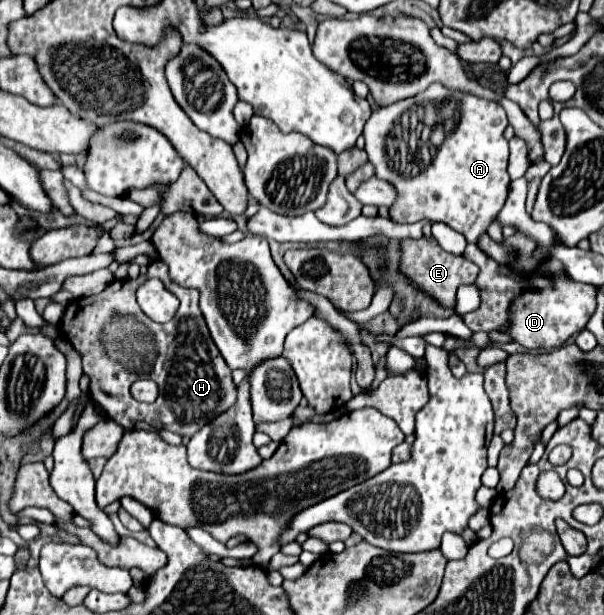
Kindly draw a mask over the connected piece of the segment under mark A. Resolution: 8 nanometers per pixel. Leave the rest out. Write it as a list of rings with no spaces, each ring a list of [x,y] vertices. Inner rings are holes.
[[[439,83],[430,85],[426,91],[412,98],[377,108],[367,120],[363,136],[365,136],[365,152],[369,156],[369,162],[375,166],[375,176],[389,182],[397,190],[397,200],[389,208],[389,218],[397,224],[413,224],[419,220],[429,220],[431,224],[443,222],[453,230],[461,232],[467,238],[467,242],[475,244],[477,236],[485,234],[489,224],[497,218],[509,194],[511,184],[511,178],[507,174],[509,146],[507,140],[503,138],[507,124],[509,124],[507,114],[501,104],[485,102],[475,94],[455,92]],[[450,98],[458,102],[461,120],[437,150],[433,164],[425,172],[421,172],[421,176],[413,176],[413,180],[397,176],[397,172],[388,165],[385,144],[397,118],[413,104],[429,101],[441,103]]]

